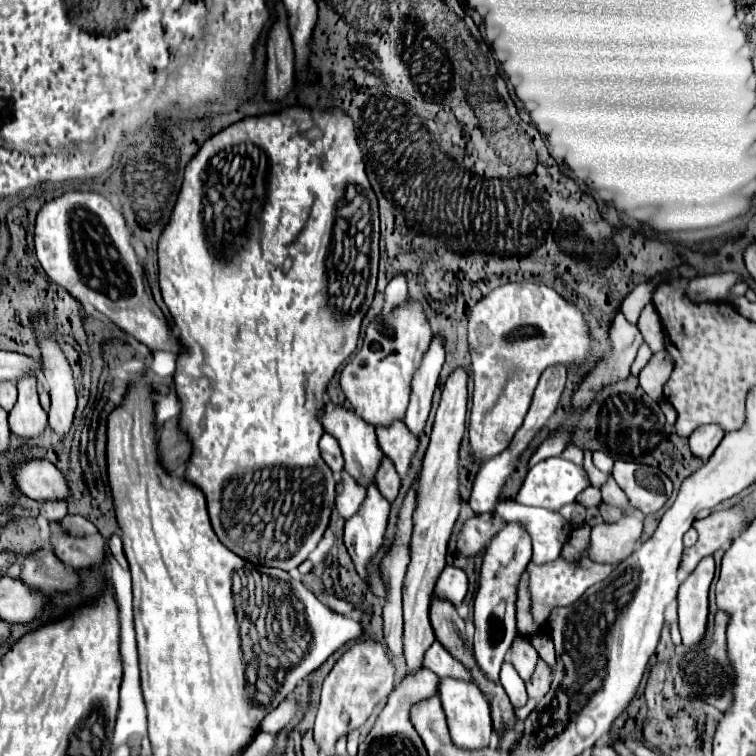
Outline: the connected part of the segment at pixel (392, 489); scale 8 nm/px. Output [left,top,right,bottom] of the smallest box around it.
[376,456,400,500]

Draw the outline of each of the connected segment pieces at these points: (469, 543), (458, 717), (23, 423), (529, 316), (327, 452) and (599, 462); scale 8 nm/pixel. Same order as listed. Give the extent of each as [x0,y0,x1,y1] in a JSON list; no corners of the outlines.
[[456,512,506,558],[438,678,492,748],[10,374,48,440],[468,282,590,464],[320,434,344,472],[594,450,614,474]]

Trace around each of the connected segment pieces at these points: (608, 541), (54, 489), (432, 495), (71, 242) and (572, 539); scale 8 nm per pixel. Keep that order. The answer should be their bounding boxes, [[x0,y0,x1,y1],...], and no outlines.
[[590,516,642,564],[14,458,70,500],[404,368,468,670],[34,190,184,354],[562,524,590,562]]

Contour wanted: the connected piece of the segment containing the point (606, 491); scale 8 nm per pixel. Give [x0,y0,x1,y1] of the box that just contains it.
[600,478,626,506]

